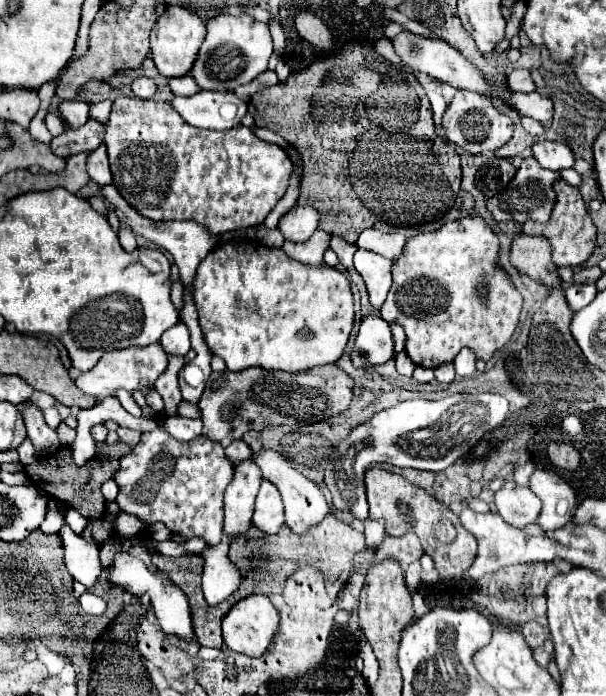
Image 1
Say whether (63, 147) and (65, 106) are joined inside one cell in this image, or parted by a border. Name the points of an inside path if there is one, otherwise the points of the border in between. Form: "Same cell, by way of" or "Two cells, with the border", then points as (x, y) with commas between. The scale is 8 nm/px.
Two cells, with the border (65, 126), (70, 126), (73, 128), (81, 127), (81, 124), (84, 124), (89, 119), (89, 116)

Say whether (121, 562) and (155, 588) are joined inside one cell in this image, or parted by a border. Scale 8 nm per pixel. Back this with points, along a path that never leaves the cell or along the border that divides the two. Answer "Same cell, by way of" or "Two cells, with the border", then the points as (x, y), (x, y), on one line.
Same cell, by way of (137, 579)

